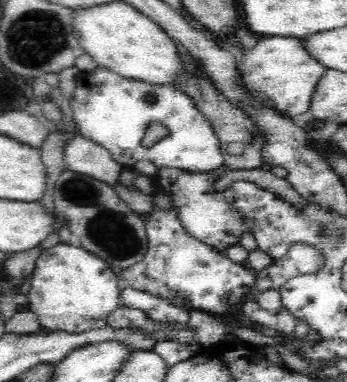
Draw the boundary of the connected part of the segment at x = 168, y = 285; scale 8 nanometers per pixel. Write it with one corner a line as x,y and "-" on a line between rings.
155,208
144,221
149,237
149,249
141,263
119,273
125,281
125,285
121,283
121,288
129,285
137,291
169,301
175,297
185,298
189,305
193,305
194,310
202,310
215,317
222,316
231,305
245,299
251,291
255,283
255,272
245,265
232,262
227,256
211,250
203,242
188,235
177,220
175,210

